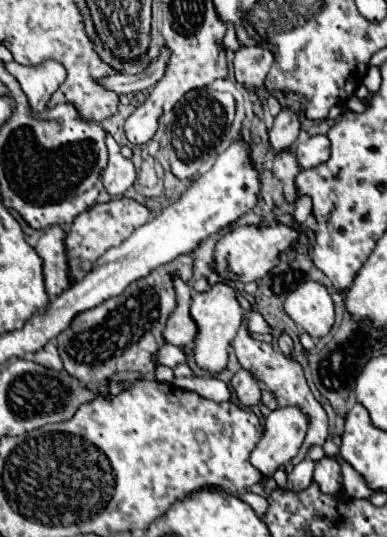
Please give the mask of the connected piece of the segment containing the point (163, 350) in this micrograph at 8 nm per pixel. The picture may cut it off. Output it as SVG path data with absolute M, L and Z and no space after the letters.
M163 344L159 350L157 350L157 356L155 356L157 364L161 366L169 366L169 368L175 368L177 364L185 362L185 354L181 348L173 346L173 344Z

